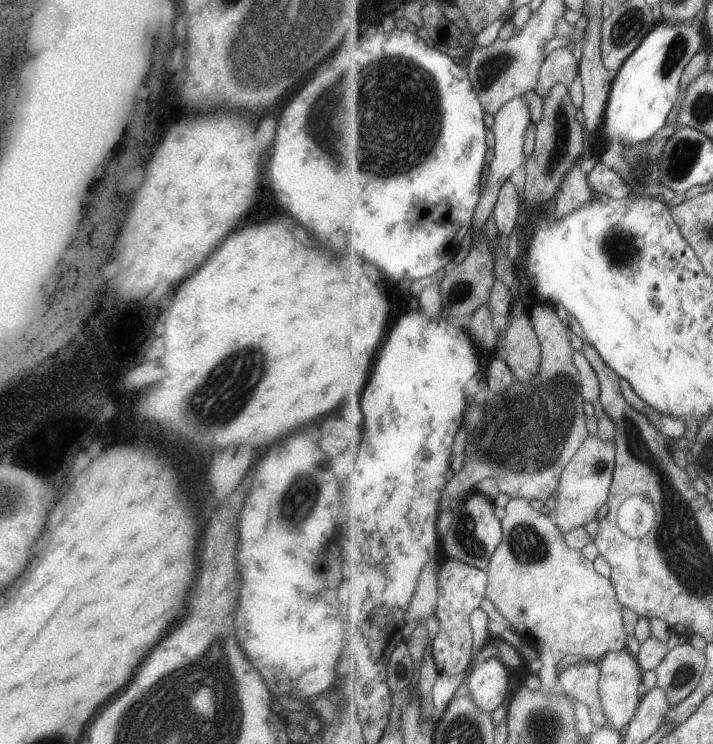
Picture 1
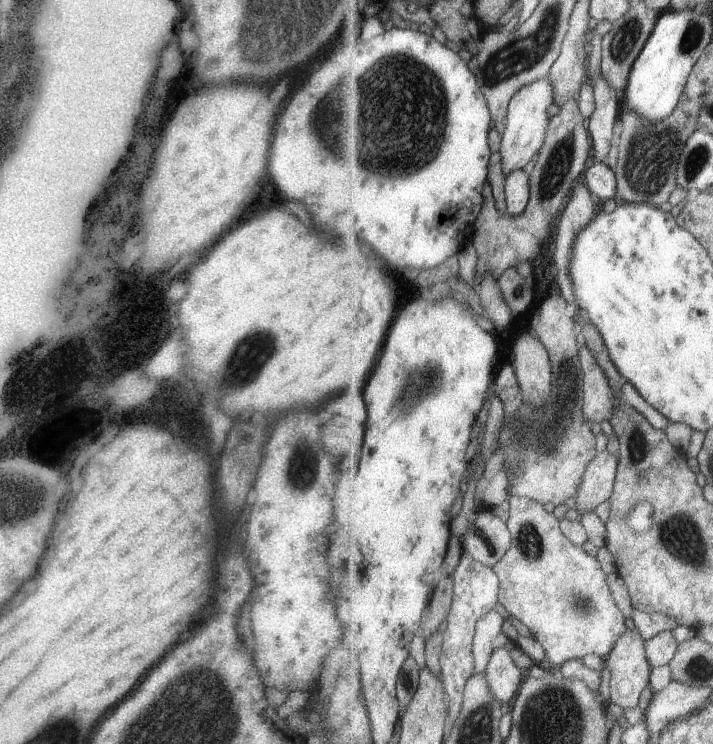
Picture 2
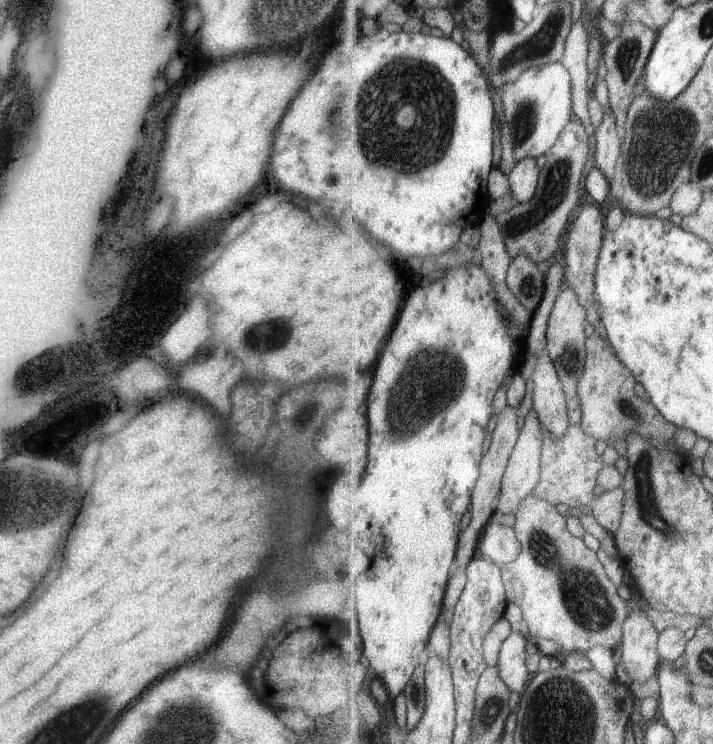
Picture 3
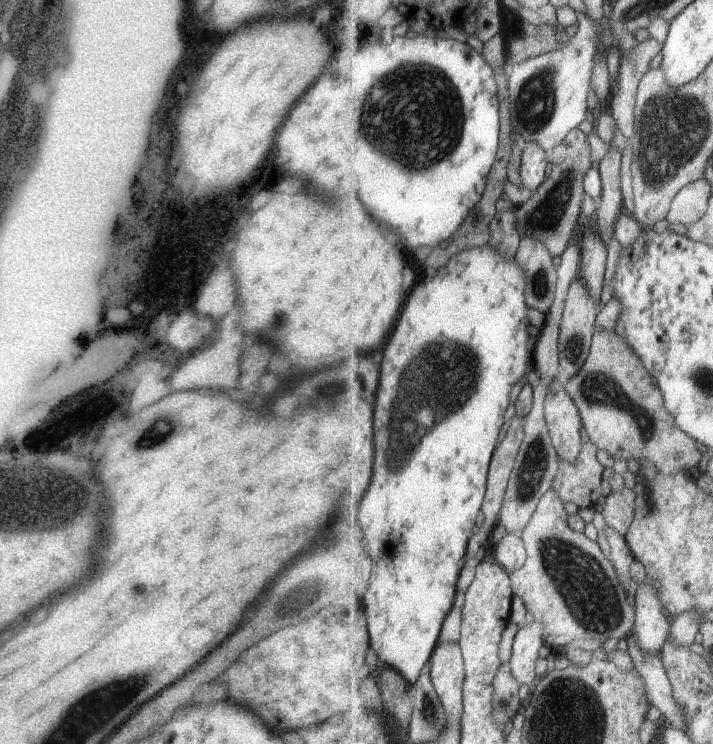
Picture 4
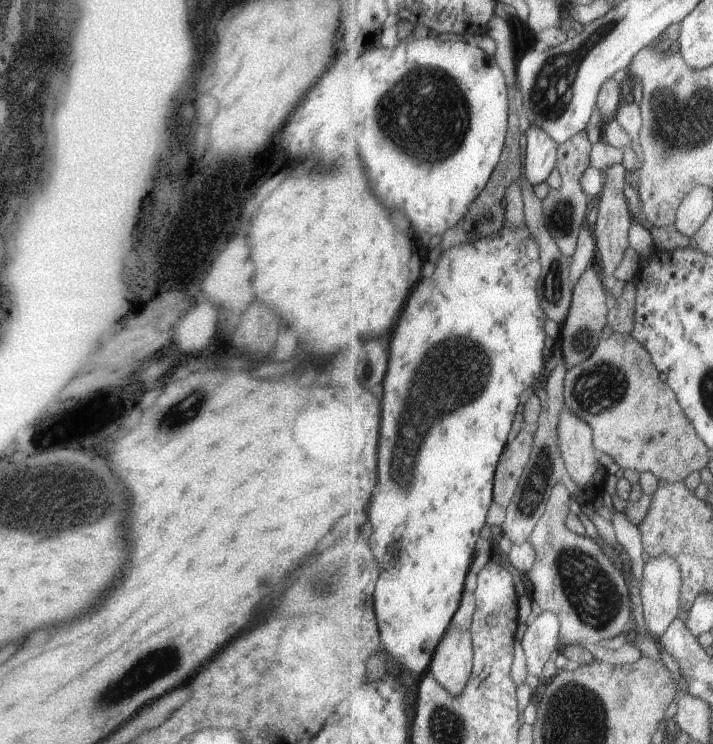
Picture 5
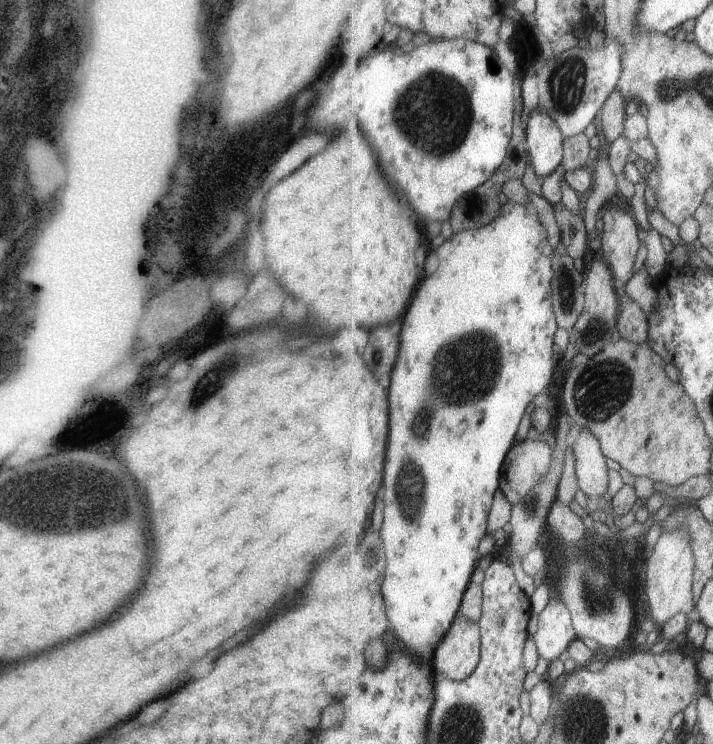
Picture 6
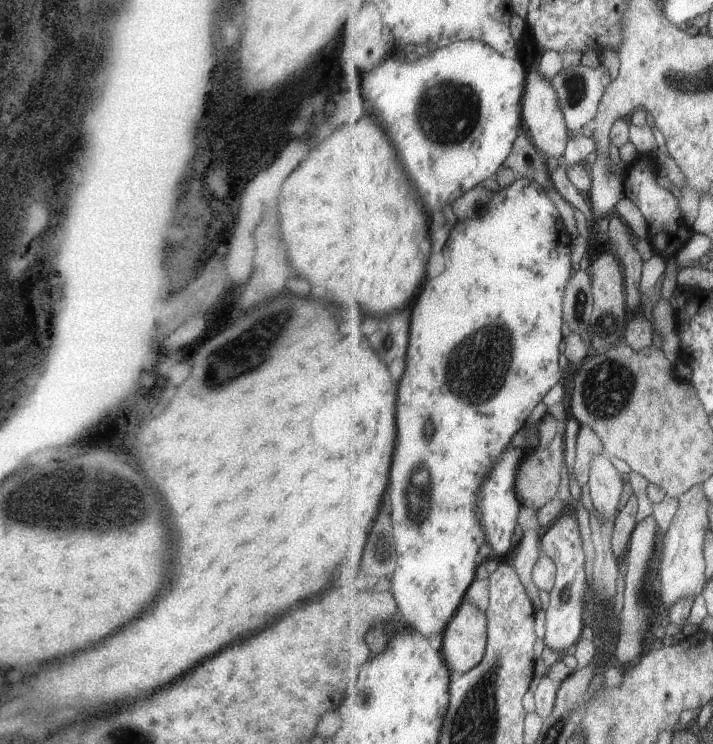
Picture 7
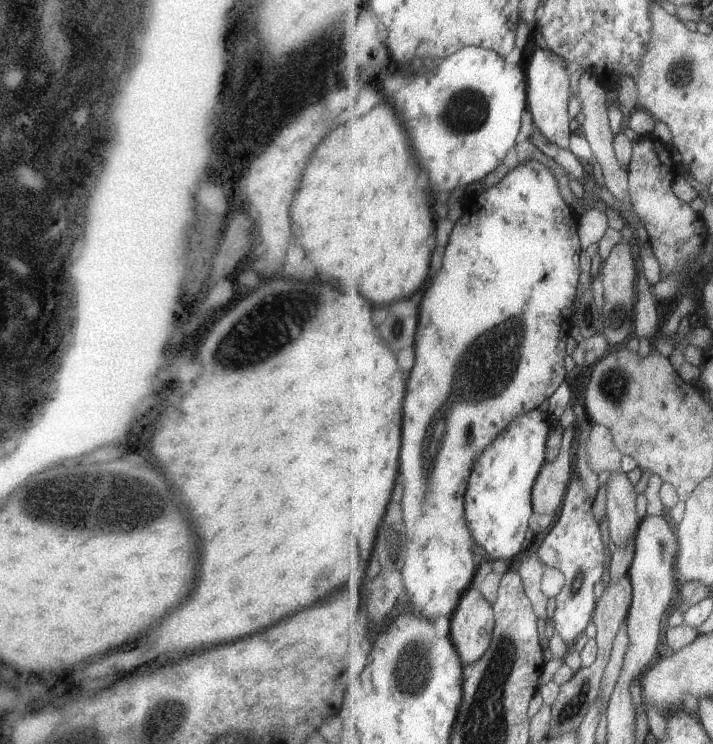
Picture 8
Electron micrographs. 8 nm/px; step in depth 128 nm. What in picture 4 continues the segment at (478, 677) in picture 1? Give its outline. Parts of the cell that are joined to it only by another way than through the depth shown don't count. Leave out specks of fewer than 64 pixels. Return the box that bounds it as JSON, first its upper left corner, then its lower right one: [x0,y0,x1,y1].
[511,621,547,689]

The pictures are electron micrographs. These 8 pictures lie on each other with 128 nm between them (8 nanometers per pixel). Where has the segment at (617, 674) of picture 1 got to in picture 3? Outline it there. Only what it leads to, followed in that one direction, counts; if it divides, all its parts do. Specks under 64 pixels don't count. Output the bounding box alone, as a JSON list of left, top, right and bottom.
[619,607,662,682]

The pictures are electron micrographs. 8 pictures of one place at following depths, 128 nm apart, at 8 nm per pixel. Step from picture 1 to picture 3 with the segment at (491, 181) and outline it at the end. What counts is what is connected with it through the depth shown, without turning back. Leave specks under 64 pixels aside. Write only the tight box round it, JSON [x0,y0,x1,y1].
[497,62,573,161]

